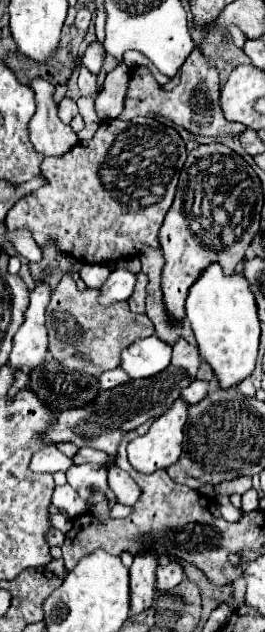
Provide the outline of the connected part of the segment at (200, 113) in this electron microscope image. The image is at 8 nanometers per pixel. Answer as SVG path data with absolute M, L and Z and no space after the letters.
M196 47L194 53L186 59L182 65L180 81L172 89L164 89L156 83L152 71L148 67L132 67L130 69L130 81L124 101L124 111L120 113L120 121L130 121L136 115L162 115L176 123L178 127L188 129L194 135L202 137L218 137L218 135L238 135L242 133L244 125L228 121L218 105L220 97L220 77L218 69L210 63L210 59L204 55L202 47Z

